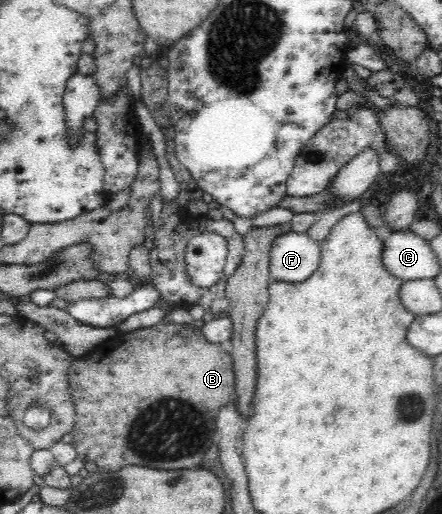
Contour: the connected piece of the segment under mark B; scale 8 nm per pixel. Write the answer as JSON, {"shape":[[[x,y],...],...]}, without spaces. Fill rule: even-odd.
{"shape":[[[162,321],[151,327],[119,331],[112,338],[97,344],[85,355],[73,359],[67,372],[67,378],[68,383],[71,384],[72,407],[76,412],[76,421],[71,432],[74,440],[72,446],[77,451],[78,458],[94,462],[98,471],[118,471],[126,466],[152,466],[154,470],[194,468],[196,464],[200,464],[200,460],[206,456],[208,448],[212,446],[216,416],[222,408],[225,408],[224,404],[228,405],[232,401],[235,382],[231,356],[220,347],[220,344],[208,342],[201,329],[192,327],[192,324],[164,325]]]}

